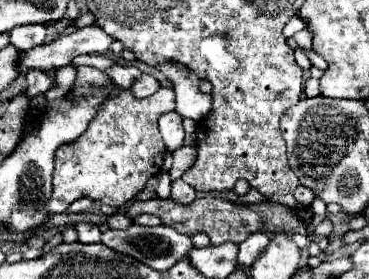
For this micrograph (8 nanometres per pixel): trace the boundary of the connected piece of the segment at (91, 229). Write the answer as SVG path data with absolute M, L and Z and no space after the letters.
M78 222L74 228L76 228L76 232L78 232L78 242L82 242L82 244L100 242L100 228L98 228L96 224Z

